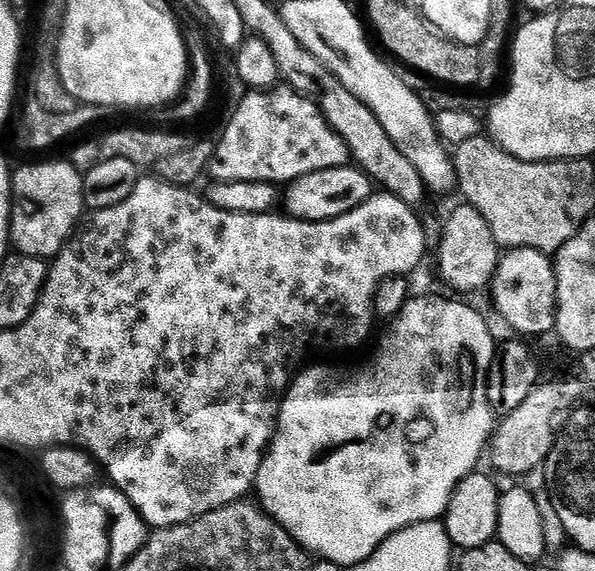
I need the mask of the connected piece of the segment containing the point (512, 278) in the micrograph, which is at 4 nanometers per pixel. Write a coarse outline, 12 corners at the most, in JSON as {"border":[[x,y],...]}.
{"border":[[513,248],[490,293],[521,337],[556,326],[549,253]]}

